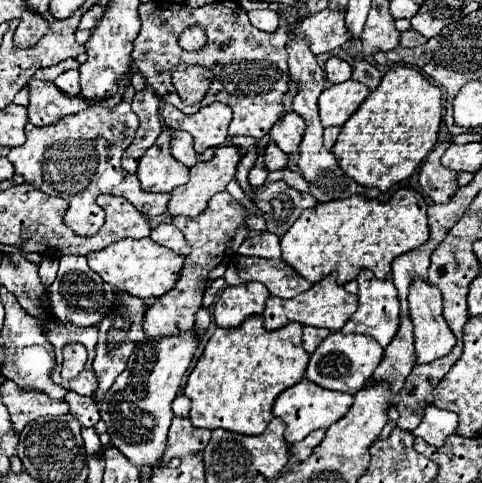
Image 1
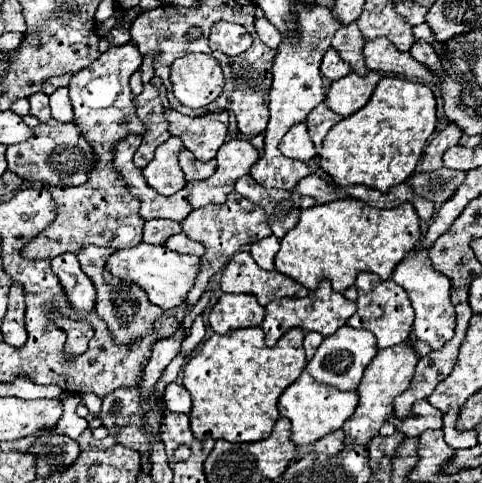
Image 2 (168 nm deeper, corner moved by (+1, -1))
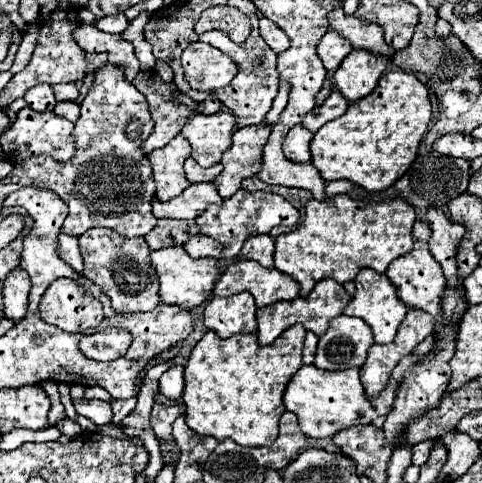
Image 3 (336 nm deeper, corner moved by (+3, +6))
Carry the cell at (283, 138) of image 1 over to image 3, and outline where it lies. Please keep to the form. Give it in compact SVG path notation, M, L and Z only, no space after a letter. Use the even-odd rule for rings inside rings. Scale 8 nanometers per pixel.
M294 125L286 139L284 139L284 155L290 159L290 161L296 161L296 163L302 163L302 161L310 161L310 141L312 141L312 133L304 127L304 125Z

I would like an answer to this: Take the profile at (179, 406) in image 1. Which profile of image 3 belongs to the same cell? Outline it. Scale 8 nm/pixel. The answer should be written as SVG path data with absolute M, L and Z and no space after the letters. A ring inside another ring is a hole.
M176 365L172 369L168 369L162 377L160 377L160 393L172 401L180 401L182 393L184 393L184 377L182 377L182 367Z

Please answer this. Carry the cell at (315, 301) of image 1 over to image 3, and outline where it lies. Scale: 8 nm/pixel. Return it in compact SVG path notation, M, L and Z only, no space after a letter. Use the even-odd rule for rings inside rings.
M322 279L314 285L308 297L296 297L292 301L278 301L274 305L266 305L258 309L258 343L260 345L270 345L282 331L288 327L302 323L306 331L316 333L318 337L326 333L330 321L338 315L344 313L344 307L350 303L350 295L344 291L340 283L334 283L334 279Z

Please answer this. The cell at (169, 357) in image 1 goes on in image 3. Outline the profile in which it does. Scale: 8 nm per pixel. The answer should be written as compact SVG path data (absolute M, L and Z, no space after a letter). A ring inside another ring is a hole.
M84 399L84 401L74 401L74 407L78 411L78 415L84 415L92 421L112 421L112 405L100 399Z

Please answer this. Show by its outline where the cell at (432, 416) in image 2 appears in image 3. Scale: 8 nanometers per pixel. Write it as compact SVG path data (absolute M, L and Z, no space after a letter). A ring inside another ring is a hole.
M302 365L284 391L284 405L286 411L292 411L298 417L300 429L306 437L332 437L338 429L358 423L372 423L376 417L388 415L394 407L396 393L398 383L390 379L386 389L376 399L368 399L358 379L358 369L326 373L314 365Z

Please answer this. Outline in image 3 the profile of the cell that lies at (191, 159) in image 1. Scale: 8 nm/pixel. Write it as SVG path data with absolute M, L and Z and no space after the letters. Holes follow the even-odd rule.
M188 157L186 163L184 163L184 171L186 171L186 179L188 179L190 183L200 183L200 181L212 181L212 179L222 171L222 165L216 163L216 165L212 165L212 167L204 169L204 167L200 167L192 157Z

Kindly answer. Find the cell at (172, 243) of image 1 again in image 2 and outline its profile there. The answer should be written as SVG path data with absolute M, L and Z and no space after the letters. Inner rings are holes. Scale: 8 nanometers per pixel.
M176 234L172 238L168 238L166 246L178 254L194 254L194 256L204 256L206 248L200 242L190 240L186 234Z

